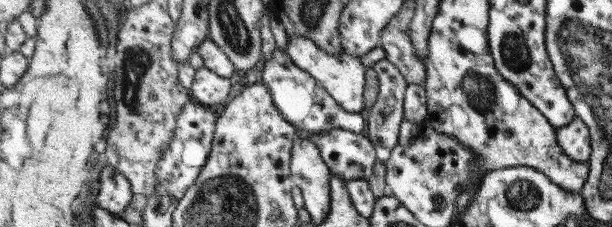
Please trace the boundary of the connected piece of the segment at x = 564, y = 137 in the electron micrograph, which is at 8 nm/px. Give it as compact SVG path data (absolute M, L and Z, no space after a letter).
M577 117L575 121L566 127L555 129L557 131L557 143L573 158L575 163L587 163L593 153L591 145L591 129L583 119Z

